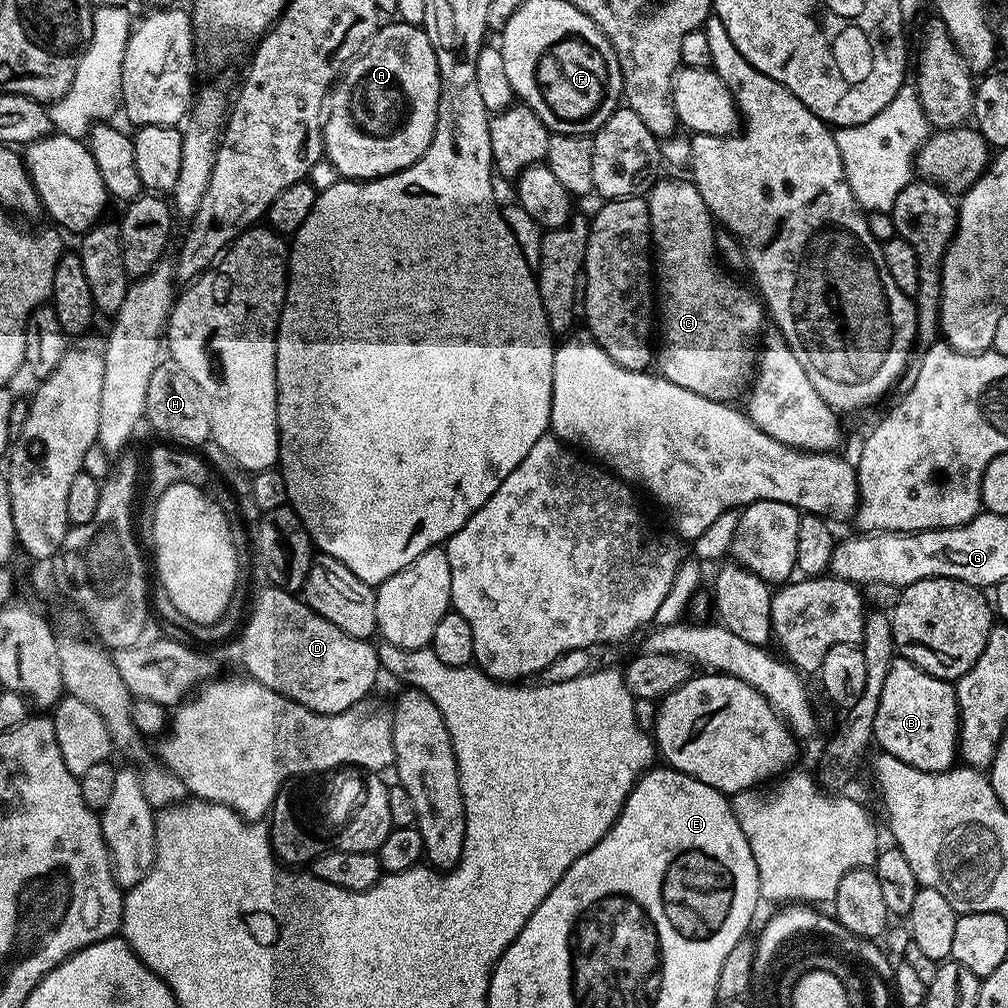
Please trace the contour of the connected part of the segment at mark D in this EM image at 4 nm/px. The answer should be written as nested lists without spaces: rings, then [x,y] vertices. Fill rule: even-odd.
[[[264,586],[257,596],[255,593],[239,638],[240,656],[244,659],[245,670],[248,671],[245,673],[251,679],[318,714],[333,716],[342,710],[350,710],[350,706],[354,706],[373,691],[371,688],[375,686],[376,675],[380,672],[380,656],[372,642],[359,640],[338,630],[334,622],[326,622],[326,618],[310,610],[310,606],[299,595],[283,592],[281,588]]]

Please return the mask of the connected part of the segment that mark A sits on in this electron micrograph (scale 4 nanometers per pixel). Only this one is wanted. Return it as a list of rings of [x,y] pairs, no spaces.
[[[395,22],[377,27],[372,39],[364,46],[364,50],[359,52],[353,60],[344,65],[344,71],[340,73],[335,84],[332,85],[331,92],[328,93],[326,101],[326,111],[322,116],[322,135],[324,137],[324,156],[335,166],[341,177],[350,180],[376,180],[380,176],[389,176],[395,172],[401,172],[403,168],[408,168],[430,146],[434,138],[436,129],[436,119],[438,118],[438,94],[440,93],[440,75],[438,74],[438,58],[434,58],[434,46],[430,46],[430,38],[424,33],[423,27],[414,24]]]

